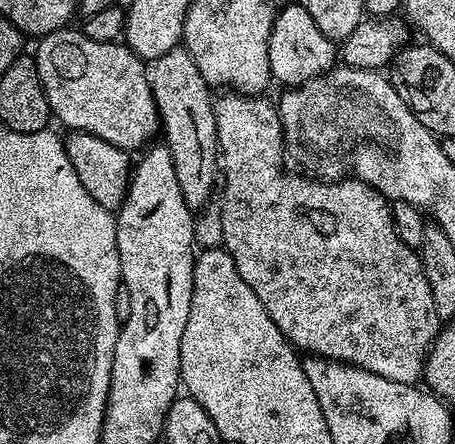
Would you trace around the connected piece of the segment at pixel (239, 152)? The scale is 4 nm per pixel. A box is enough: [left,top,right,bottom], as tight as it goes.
[213,90,439,385]

